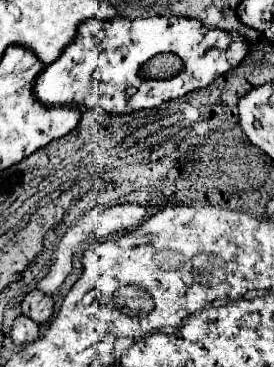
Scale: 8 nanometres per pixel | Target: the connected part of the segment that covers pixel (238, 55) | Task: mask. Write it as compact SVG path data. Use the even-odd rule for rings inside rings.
M116 16L112 20L86 20L82 24L82 30L78 30L76 40L66 46L62 56L40 72L40 76L36 78L36 84L34 84L34 94L40 102L44 102L48 106L58 106L58 104L78 104L84 108L100 106L114 114L130 114L130 112L136 112L142 108L156 108L162 102L168 102L168 100L180 98L192 90L204 88L210 82L214 82L218 76L222 76L224 72L230 72L232 68L236 68L236 64L240 64L240 60L244 60L244 56L248 56L248 46L236 46L242 42L244 42L244 38L238 36L236 32L226 32L220 28L210 30L200 20L184 18L184 16L170 16L170 18L166 18L166 16L148 16L148 18ZM160 52L178 54L184 60L184 70L168 80L144 76L140 72L140 68L144 66L144 62L148 62L152 56L160 54Z

